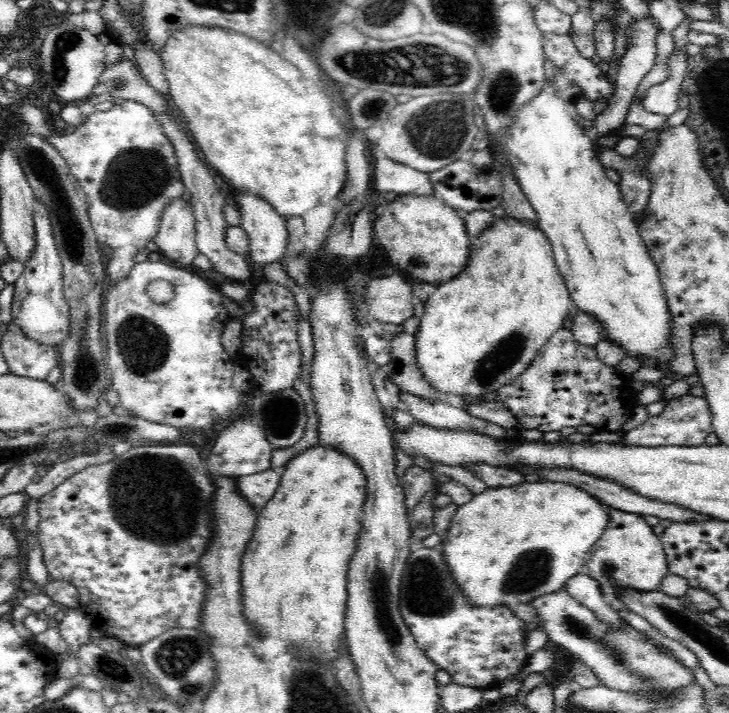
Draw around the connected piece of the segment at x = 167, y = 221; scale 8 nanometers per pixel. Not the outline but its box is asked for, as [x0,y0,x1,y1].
[154,198,199,264]

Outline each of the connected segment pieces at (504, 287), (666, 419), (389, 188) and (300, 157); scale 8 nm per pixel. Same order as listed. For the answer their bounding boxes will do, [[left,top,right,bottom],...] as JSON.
[[415,216,572,401],[622,393,713,446],[373,154,430,195],[160,26,347,217]]

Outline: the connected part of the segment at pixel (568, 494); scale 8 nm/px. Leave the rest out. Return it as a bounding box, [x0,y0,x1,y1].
[440,482,609,609]

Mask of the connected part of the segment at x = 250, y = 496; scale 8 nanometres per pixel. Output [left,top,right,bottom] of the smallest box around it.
[236,469,280,510]

